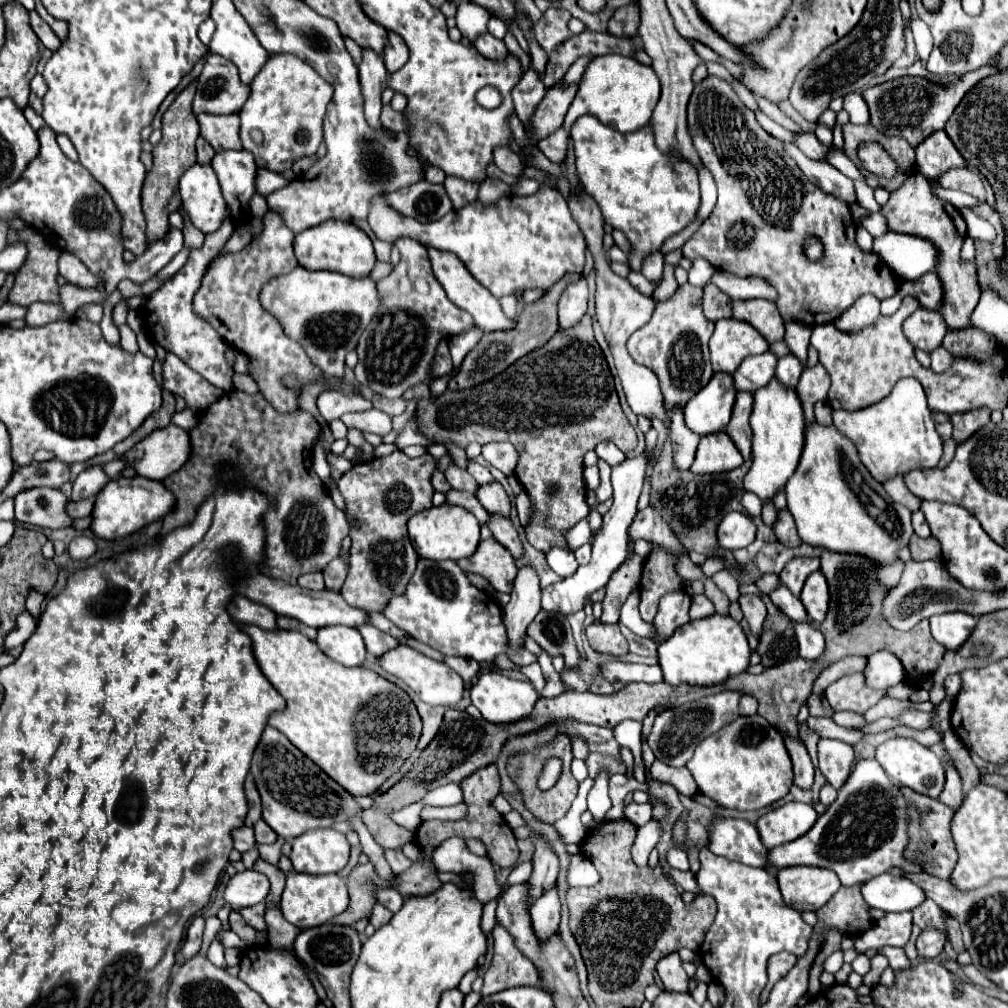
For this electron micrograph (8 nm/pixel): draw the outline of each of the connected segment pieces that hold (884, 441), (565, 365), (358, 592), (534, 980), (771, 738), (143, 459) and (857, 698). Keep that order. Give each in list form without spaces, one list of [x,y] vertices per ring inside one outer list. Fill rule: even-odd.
[[[903,378],[881,402],[857,412],[833,412],[835,426],[859,450],[861,462],[877,482],[885,482],[915,468],[935,468],[943,454],[943,440],[935,430],[923,386],[913,378]]]
[[[585,314],[583,320],[575,328],[559,330],[545,346],[529,352],[527,356],[513,362],[505,372],[497,374],[493,380],[485,382],[485,396],[483,396],[483,384],[469,388],[469,390],[445,390],[441,396],[431,398],[431,390],[427,384],[417,384],[415,388],[409,388],[403,394],[405,402],[417,400],[415,418],[419,424],[419,430],[425,438],[447,446],[447,454],[457,466],[463,466],[465,462],[465,448],[471,442],[489,444],[489,442],[511,442],[519,452],[519,464],[515,475],[521,482],[525,492],[535,498],[537,502],[537,524],[535,528],[525,528],[527,540],[533,548],[547,552],[551,546],[563,546],[567,548],[567,542],[563,538],[563,532],[573,528],[579,520],[583,520],[589,514],[587,506],[587,486],[583,478],[583,456],[585,452],[593,450],[599,442],[611,440],[615,442],[621,452],[631,452],[637,446],[637,434],[633,426],[629,424],[627,416],[621,410],[613,376],[609,372],[609,366],[603,358],[603,352],[593,336],[591,318]],[[559,484],[559,494],[549,496],[547,486]]]
[[[393,452],[383,458],[373,458],[355,464],[339,480],[339,492],[345,498],[347,516],[357,522],[351,536],[351,568],[341,588],[347,604],[365,610],[381,612],[391,596],[403,592],[419,562],[417,552],[407,536],[407,522],[413,514],[431,508],[431,472],[435,458],[425,454],[421,458],[407,458],[403,452]]]
[[[495,924],[493,928],[493,960],[483,980],[485,984],[479,992],[481,996],[491,996],[513,986],[539,984],[539,972],[535,964],[515,946],[513,936],[501,924]]]
[[[757,714],[739,716],[737,720],[715,732],[711,738],[705,738],[695,750],[695,756],[687,762],[687,768],[695,778],[699,792],[703,796],[713,798],[721,808],[733,808],[733,810],[761,810],[781,800],[793,784],[793,766],[781,734],[765,718]]]
[[[169,424],[167,428],[159,428],[151,432],[145,440],[133,446],[123,460],[127,460],[139,476],[151,480],[163,480],[177,472],[191,456],[189,432]]]
[[[863,672],[843,676],[825,690],[825,698],[829,700],[829,704],[835,712],[849,710],[849,712],[857,712],[857,714],[863,714],[865,710],[875,706],[885,694],[887,694],[887,690],[867,688]]]

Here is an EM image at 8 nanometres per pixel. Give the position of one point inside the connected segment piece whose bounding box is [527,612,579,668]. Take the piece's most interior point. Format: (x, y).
(550, 630)

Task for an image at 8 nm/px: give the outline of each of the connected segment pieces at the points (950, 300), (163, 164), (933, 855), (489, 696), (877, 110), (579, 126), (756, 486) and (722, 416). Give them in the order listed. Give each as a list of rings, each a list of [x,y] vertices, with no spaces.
[[[917,172],[909,176],[903,182],[903,186],[889,196],[887,204],[881,206],[881,214],[885,216],[891,232],[927,238],[933,240],[935,246],[939,246],[939,268],[935,270],[943,284],[943,308],[939,308],[939,312],[951,330],[961,330],[971,326],[969,316],[979,302],[979,286],[975,276],[975,264],[965,262],[961,258],[961,246],[967,236],[967,228],[961,212],[953,204],[937,198],[933,194],[929,180]]]
[[[191,82],[169,106],[169,110],[163,114],[163,138],[153,148],[153,168],[145,178],[141,202],[143,202],[143,214],[147,222],[147,244],[151,246],[155,240],[161,240],[169,232],[169,214],[177,212],[181,206],[179,200],[179,178],[185,174],[187,168],[191,168],[195,160],[195,140],[199,136],[199,124],[195,122],[195,114],[191,112],[193,96],[195,96],[195,82]]]
[[[901,786],[901,790],[903,790],[903,794],[909,802],[907,814],[909,814],[911,842],[909,842],[909,848],[907,848],[905,856],[911,862],[921,864],[927,874],[933,874],[933,876],[939,876],[939,878],[949,878],[955,864],[957,864],[955,842],[951,840],[951,818],[955,816],[955,812],[959,808],[947,808],[947,804],[943,804],[941,800],[917,794],[917,792],[913,792],[911,788],[905,788],[905,786]]]
[[[499,672],[479,674],[471,686],[471,702],[479,708],[481,716],[493,724],[515,722],[529,716],[537,698],[529,682],[513,680]]]
[[[983,66],[947,86],[935,84],[935,82],[931,82],[927,78],[919,78],[919,76],[903,76],[903,78],[895,78],[895,80],[887,80],[883,84],[871,86],[863,92],[863,98],[869,106],[869,116],[871,116],[869,124],[875,126],[883,136],[901,136],[901,138],[909,140],[911,146],[921,144],[927,136],[945,128],[949,116],[953,114],[953,110],[957,108],[957,104],[961,102],[961,98],[965,96],[965,92],[969,88],[973,88],[979,80],[991,76],[995,72],[999,72],[999,68]]]
[[[585,114],[585,116],[579,116],[579,120],[575,120],[571,134],[575,142],[577,174],[583,184],[583,190],[599,204],[603,212],[603,220],[611,224],[613,228],[619,228],[627,236],[631,244],[627,264],[631,270],[639,272],[643,260],[651,252],[659,250],[669,236],[681,232],[687,224],[691,224],[699,206],[699,180],[695,178],[695,168],[691,168],[687,160],[681,160],[679,154],[667,156],[659,152],[655,146],[651,126],[645,126],[631,134],[621,134],[615,128],[601,124],[595,116]]]
[[[771,380],[767,386],[755,392],[755,404],[751,414],[753,428],[753,464],[745,476],[745,490],[757,494],[763,502],[773,498],[777,490],[793,476],[799,456],[805,444],[805,416],[795,388],[783,388],[779,380]]]
[[[715,372],[713,380],[685,404],[685,424],[699,436],[723,430],[735,404],[733,376]]]

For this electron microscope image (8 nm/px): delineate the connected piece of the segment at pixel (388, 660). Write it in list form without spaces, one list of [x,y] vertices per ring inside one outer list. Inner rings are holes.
[[[397,646],[391,652],[385,652],[383,656],[379,656],[377,664],[385,672],[403,680],[423,702],[427,702],[431,706],[449,706],[449,708],[453,708],[463,698],[463,680],[455,670],[451,670],[445,662],[437,662],[437,660],[433,660],[433,658],[413,650],[409,646]]]

